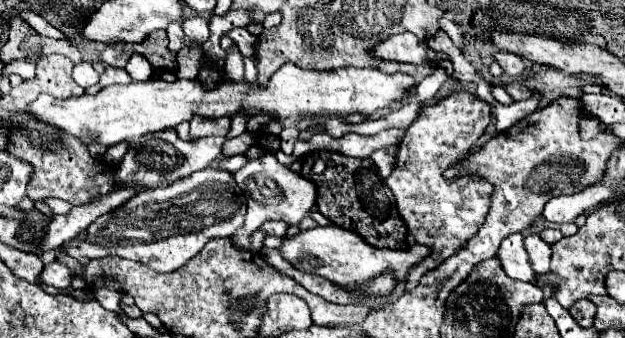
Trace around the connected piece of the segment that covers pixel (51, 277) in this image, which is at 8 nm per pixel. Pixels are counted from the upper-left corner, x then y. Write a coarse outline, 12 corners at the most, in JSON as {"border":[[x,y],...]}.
{"border":[[57,262],[47,264],[39,278],[55,288],[69,288],[71,272]]}

